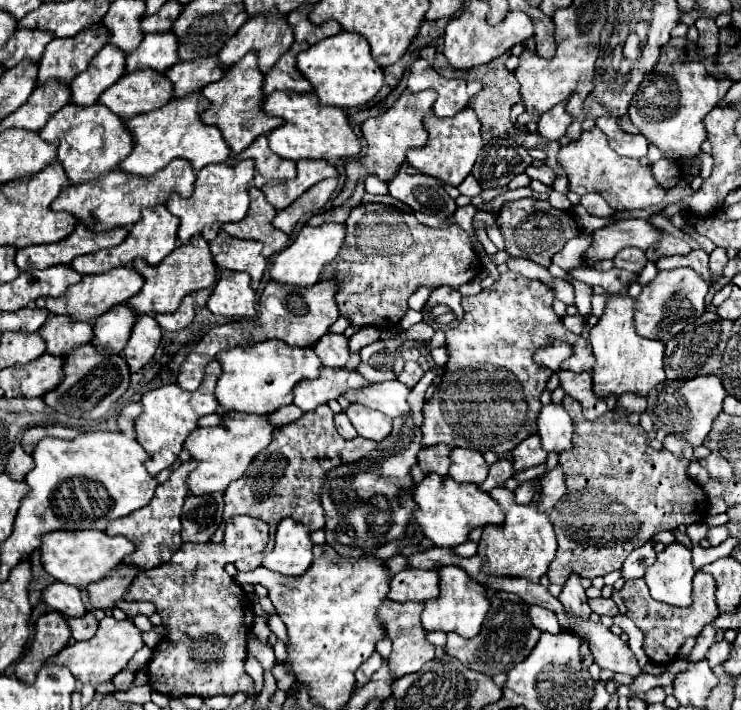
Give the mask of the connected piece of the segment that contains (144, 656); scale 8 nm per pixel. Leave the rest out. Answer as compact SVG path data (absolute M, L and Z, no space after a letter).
M147 646L142 647L129 661L124 670L131 670L136 672L140 666L150 661L153 650Z

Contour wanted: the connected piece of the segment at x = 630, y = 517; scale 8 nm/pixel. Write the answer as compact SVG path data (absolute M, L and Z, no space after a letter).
M566 396L562 406L574 422L574 446L572 450L560 454L560 466L564 470L564 482L568 490L550 512L550 522L554 524L558 540L556 558L548 570L552 584L564 586L570 574L578 574L580 578L590 580L596 576L606 576L608 572L620 570L626 556L634 548L644 546L660 530L676 530L680 524L690 526L704 522L708 496L704 494L702 486L698 486L688 476L688 458L676 456L666 448L660 452L654 450L648 446L642 426L630 426L624 416L616 416L612 410L604 414L604 418L588 422L584 420L580 404L576 400Z

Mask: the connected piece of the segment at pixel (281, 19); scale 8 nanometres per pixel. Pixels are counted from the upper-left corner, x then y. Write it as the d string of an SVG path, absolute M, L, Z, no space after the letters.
M274 8L270 14L258 14L254 18L250 18L244 26L240 26L238 34L234 34L226 44L224 48L220 50L220 60L226 64L226 66L232 66L234 62L238 62L244 54L248 54L250 50L256 50L258 52L258 64L260 64L260 70L266 74L276 62L278 58L292 46L294 42L294 32L288 24L288 18L286 16L280 16L280 12Z

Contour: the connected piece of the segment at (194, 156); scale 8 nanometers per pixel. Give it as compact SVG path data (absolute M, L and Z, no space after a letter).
M192 92L182 98L172 98L166 106L150 110L148 114L136 114L136 118L130 118L126 126L136 138L136 146L132 154L120 162L120 168L136 176L152 176L174 158L190 160L196 172L208 164L226 162L232 156L232 150L222 138L222 132L218 132L216 126L204 124L200 118L200 112L208 106L210 102L202 96L202 92Z

